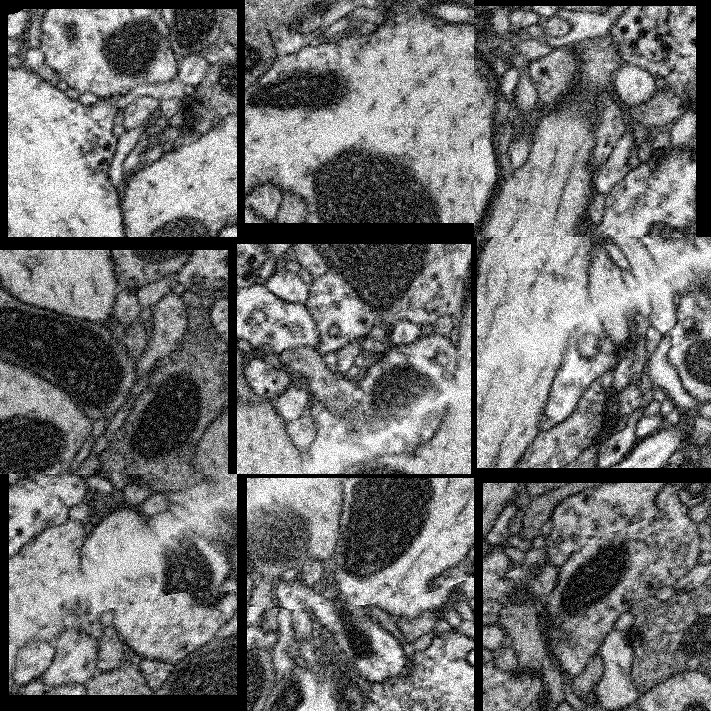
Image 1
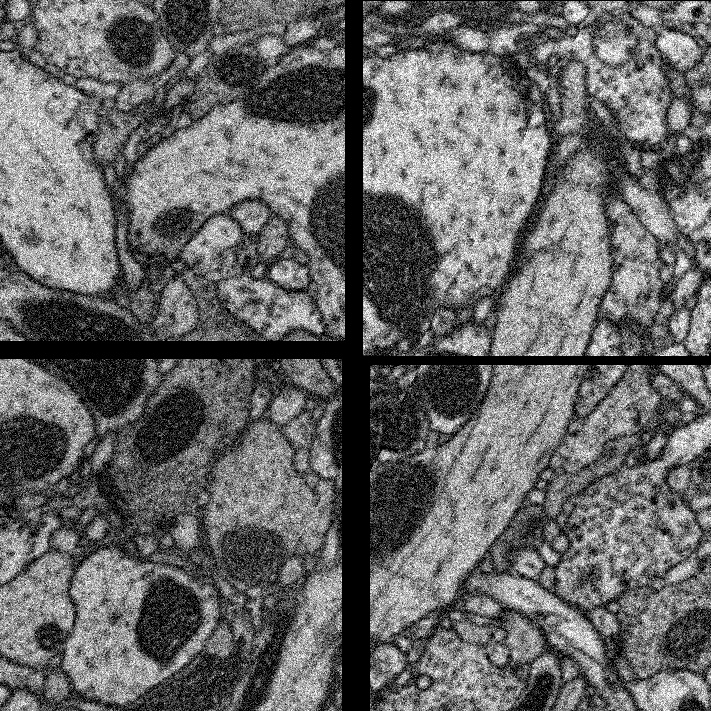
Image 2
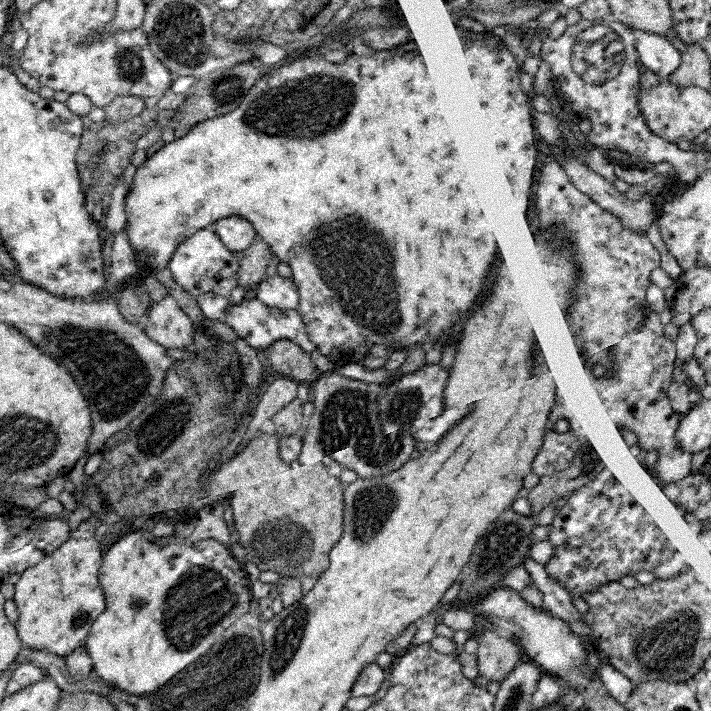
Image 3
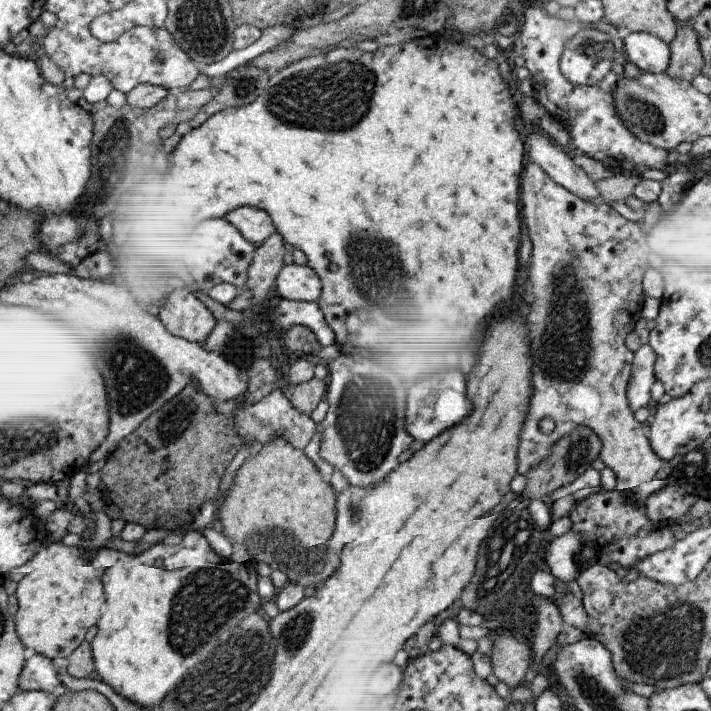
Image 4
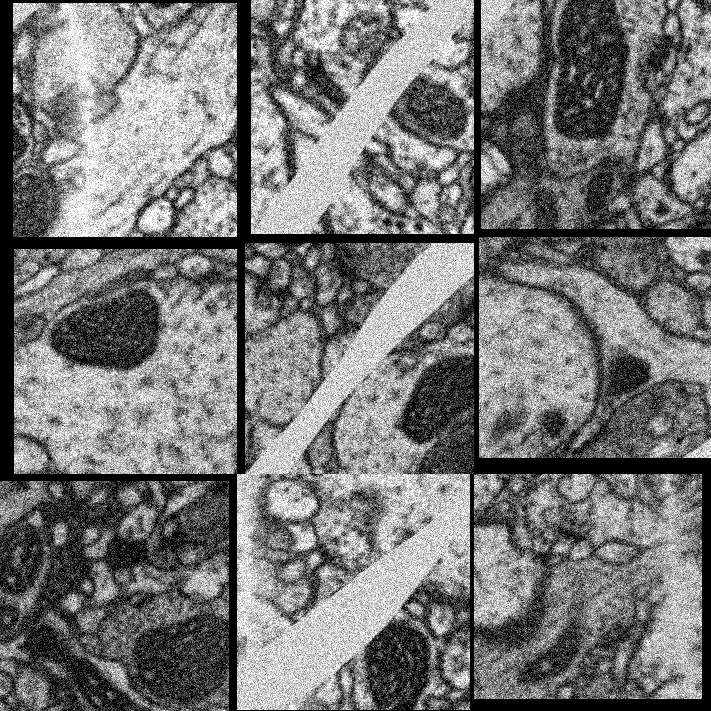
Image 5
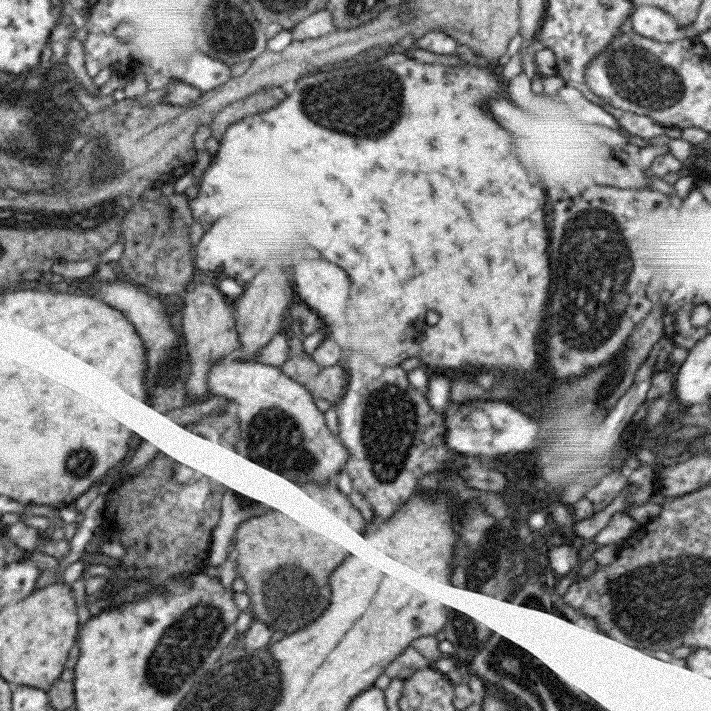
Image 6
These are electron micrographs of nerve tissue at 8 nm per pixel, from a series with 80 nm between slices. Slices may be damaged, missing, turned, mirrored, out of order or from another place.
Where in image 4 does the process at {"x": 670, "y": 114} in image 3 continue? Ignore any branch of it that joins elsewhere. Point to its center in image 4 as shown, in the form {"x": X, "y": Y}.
{"x": 659, "y": 111}

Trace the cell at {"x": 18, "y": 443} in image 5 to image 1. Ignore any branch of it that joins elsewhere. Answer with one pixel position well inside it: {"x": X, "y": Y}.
{"x": 264, "y": 201}

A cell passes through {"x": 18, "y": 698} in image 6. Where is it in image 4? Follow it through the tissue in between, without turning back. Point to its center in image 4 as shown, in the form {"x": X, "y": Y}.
{"x": 41, "y": 673}

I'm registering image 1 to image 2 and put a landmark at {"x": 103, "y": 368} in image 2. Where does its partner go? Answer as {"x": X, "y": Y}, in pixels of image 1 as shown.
{"x": 96, "y": 371}

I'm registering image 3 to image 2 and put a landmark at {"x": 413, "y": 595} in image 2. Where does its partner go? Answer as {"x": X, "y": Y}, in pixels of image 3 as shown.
{"x": 387, "y": 605}

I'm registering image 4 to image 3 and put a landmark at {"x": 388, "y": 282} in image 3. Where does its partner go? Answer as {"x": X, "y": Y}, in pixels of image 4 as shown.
{"x": 406, "y": 270}

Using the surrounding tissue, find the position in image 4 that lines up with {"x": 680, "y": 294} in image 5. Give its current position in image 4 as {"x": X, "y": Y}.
{"x": 191, "y": 306}

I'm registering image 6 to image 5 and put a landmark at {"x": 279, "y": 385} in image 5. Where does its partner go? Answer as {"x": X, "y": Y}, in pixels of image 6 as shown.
{"x": 36, "y": 652}

